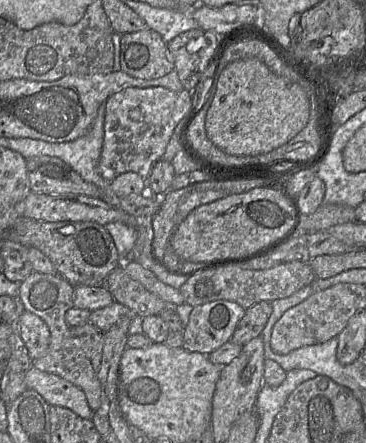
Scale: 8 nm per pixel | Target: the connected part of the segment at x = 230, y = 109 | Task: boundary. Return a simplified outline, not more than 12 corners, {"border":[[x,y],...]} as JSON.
{"border":[[259,60],[220,73],[205,131],[257,156],[306,127],[302,86]]}

